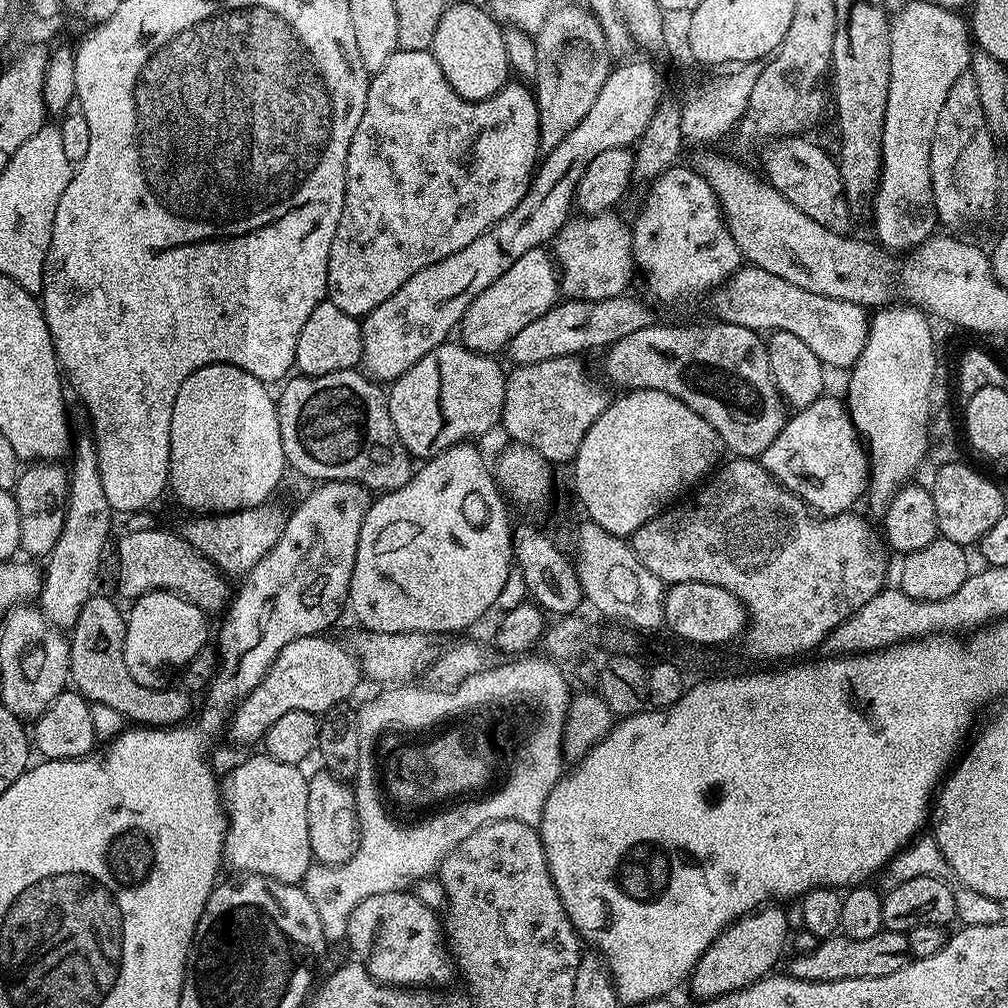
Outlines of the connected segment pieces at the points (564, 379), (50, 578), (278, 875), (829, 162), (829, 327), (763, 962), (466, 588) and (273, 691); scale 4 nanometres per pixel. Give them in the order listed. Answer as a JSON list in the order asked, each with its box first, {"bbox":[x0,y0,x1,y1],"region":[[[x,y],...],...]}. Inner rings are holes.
[{"bbox":[502,356,610,465],"region":[[[556,356],[553,360],[538,362],[537,364],[521,364],[513,367],[507,373],[506,398],[504,399],[504,415],[502,428],[508,431],[508,440],[532,448],[549,465],[566,465],[576,459],[582,440],[599,416],[607,410],[610,403],[609,389],[603,383],[599,384],[588,373],[580,356]]]},{"bbox":[38,435,114,630],"region":[[[91,435],[79,436],[74,440],[70,452],[68,473],[68,509],[62,522],[62,534],[54,550],[46,558],[40,581],[38,607],[55,628],[70,630],[82,614],[82,606],[97,591],[96,575],[100,572],[100,559],[112,532],[114,513],[106,494],[102,490],[102,478],[98,474],[98,450]]]},{"bbox":[219,754,314,885],"region":[[[267,754],[249,755],[242,766],[234,766],[230,774],[219,781],[222,807],[228,817],[228,832],[224,836],[223,863],[233,868],[233,873],[265,876],[278,882],[299,885],[306,870],[314,867],[310,850],[310,821],[306,819],[306,794],[308,776],[303,767],[278,762]]]},{"bbox":[764,135,853,233],"region":[[[803,135],[781,136],[767,141],[764,148],[764,172],[769,184],[782,198],[794,202],[806,218],[814,218],[814,222],[826,226],[835,232],[847,233],[848,223],[852,220],[853,209],[844,195],[842,174],[839,163],[828,152],[823,152],[812,140],[804,140]]]},{"bbox":[710,268,869,369],"region":[[[738,268],[729,280],[711,293],[710,298],[713,298],[712,304],[720,315],[717,317],[723,323],[754,328],[761,334],[773,330],[794,334],[794,338],[802,338],[802,342],[806,342],[806,346],[810,346],[829,369],[851,369],[868,341],[869,309],[854,302],[810,294],[810,290],[802,290],[802,286],[786,282],[786,278],[766,274],[761,268]]]},{"bbox":[690,906,790,1002],"region":[[[761,906],[756,909],[754,912],[748,913],[747,916],[741,916],[736,921],[734,921],[729,928],[726,928],[724,930],[724,933],[718,937],[713,944],[705,952],[702,954],[702,958],[699,960],[699,962],[696,964],[696,967],[692,970],[692,975],[690,977],[690,985],[692,984],[692,992],[694,995],[697,996],[698,1000],[700,1002],[706,1001],[706,1000],[717,1000],[719,996],[728,996],[732,992],[737,992],[738,990],[742,990],[746,986],[750,986],[754,982],[758,982],[761,978],[763,978],[766,975],[769,975],[773,971],[772,968],[775,966],[776,963],[780,960],[780,955],[783,954],[784,948],[786,952],[786,945],[789,943],[790,940],[790,927],[788,928],[788,916],[786,913],[783,912],[783,907],[780,906]]]},{"bbox":[347,442,514,632],"region":[[[461,442],[438,454],[433,460],[421,463],[406,482],[393,492],[377,495],[364,516],[362,530],[358,538],[358,550],[354,558],[352,581],[348,587],[347,603],[352,604],[352,612],[360,623],[361,629],[370,632],[460,632],[471,624],[476,624],[488,611],[497,607],[497,600],[506,583],[507,575],[514,567],[514,524],[508,521],[508,508],[506,497],[496,483],[495,475],[484,465],[484,456],[476,449],[472,442]]]},{"bbox":[227,634,362,746],"region":[[[321,634],[298,638],[286,646],[274,658],[270,670],[258,682],[258,686],[244,700],[236,705],[227,725],[227,735],[236,746],[259,745],[264,739],[266,730],[282,718],[282,714],[290,714],[290,710],[306,710],[323,714],[331,708],[341,707],[356,692],[362,681],[360,661],[347,647],[335,644],[331,635]]]}]

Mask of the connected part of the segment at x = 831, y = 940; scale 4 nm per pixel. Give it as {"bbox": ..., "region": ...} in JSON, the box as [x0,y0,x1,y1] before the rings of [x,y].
{"bbox":[787,930,910,982],"region":[[[881,930],[874,938],[850,938],[843,934],[821,939],[814,950],[791,957],[787,975],[806,982],[838,982],[850,978],[886,978],[910,963],[908,938],[903,932]]]}

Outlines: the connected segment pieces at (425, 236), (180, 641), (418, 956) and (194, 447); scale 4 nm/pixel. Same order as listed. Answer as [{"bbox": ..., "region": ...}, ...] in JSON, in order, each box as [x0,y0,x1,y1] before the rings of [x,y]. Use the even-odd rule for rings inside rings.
[{"bbox":[327,50,541,318],"region":[[[398,50],[369,79],[366,110],[362,114],[362,122],[358,122],[358,130],[354,130],[354,138],[350,142],[350,154],[346,158],[346,194],[342,206],[342,218],[338,222],[338,230],[334,234],[334,242],[330,246],[328,259],[328,294],[327,299],[338,310],[346,310],[346,314],[363,318],[376,306],[382,306],[406,278],[414,278],[418,270],[436,264],[442,258],[450,258],[450,254],[458,254],[464,246],[470,246],[474,238],[486,234],[526,194],[532,184],[532,178],[538,168],[538,157],[541,155],[540,131],[538,130],[538,106],[533,89],[524,82],[509,82],[504,85],[498,94],[488,100],[463,100],[456,91],[446,82],[438,62],[433,58],[431,51],[405,52]]]},{"bbox":[126,592,209,688],"region":[[[147,592],[131,601],[126,619],[126,670],[130,670],[134,682],[147,688],[158,688],[165,683],[164,675],[171,668],[183,669],[184,665],[209,643],[209,617],[189,600],[172,592]]]},{"bbox":[346,891,454,989],"region":[[[411,891],[374,894],[350,914],[346,944],[357,952],[372,979],[397,988],[423,989],[424,984],[448,984],[454,976],[441,917]]]},{"bbox":[168,364,286,514],"region":[[[211,364],[205,368],[199,368],[186,382],[182,382],[182,390],[174,398],[174,410],[170,418],[170,470],[168,471],[168,483],[170,492],[176,495],[180,504],[193,508],[196,514],[223,514],[226,512],[240,512],[243,508],[257,508],[259,504],[269,503],[272,491],[280,484],[280,479],[286,473],[286,461],[284,458],[284,447],[282,446],[282,434],[278,426],[278,414],[276,413],[276,400],[270,393],[269,385],[262,383],[254,374],[246,374],[238,366],[229,364]]]}]

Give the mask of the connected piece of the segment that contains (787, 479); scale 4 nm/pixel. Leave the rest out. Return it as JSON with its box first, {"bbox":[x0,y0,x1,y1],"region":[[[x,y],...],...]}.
{"bbox":[758,394,868,517],"region":[[[831,394],[819,396],[810,406],[793,411],[782,430],[758,457],[760,465],[779,484],[804,501],[821,517],[853,511],[868,491],[868,453],[852,425],[848,409]]]}

